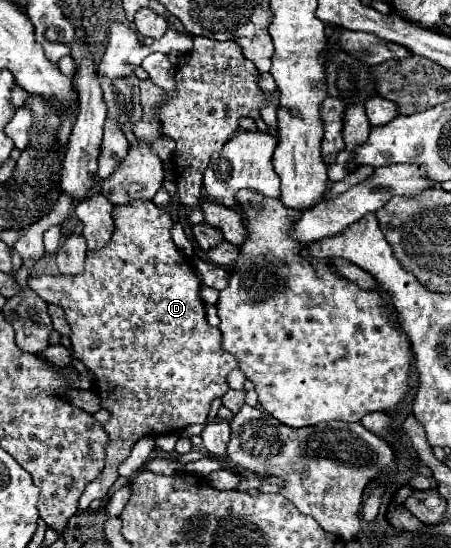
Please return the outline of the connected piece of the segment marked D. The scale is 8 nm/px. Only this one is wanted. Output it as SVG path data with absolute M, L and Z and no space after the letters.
M131 200L131 202L125 204L125 206L115 206L113 218L115 218L115 232L113 232L109 244L107 244L105 248L97 250L97 252L91 252L91 250L87 252L85 270L83 270L81 274L77 274L77 276L65 276L65 274L61 274L61 276L45 276L45 274L43 274L43 276L29 276L29 280L27 280L27 284L31 286L31 290L33 290L37 296L41 296L47 304L55 304L55 306L61 306L61 308L63 308L65 320L69 322L69 328L71 328L69 340L71 340L73 356L75 356L77 360L81 360L83 366L95 376L95 384L97 384L97 386L95 386L95 394L97 394L99 400L101 400L101 408L105 408L105 410L111 414L109 422L103 424L105 432L109 434L105 468L103 468L103 472L101 472L93 482L87 484L85 492L81 494L81 500L79 500L79 508L81 508L81 510L87 510L89 504L91 504L95 498L101 498L101 500L103 500L103 498L107 496L109 488L111 488L113 482L119 478L119 472L117 472L119 464L131 454L131 448L133 448L133 444L135 444L139 438L149 436L149 434L169 434L169 432L177 432L177 430L183 430L183 428L189 426L189 424L205 424L205 422L207 422L207 414L209 414L211 400L223 396L223 394L229 390L229 386L227 386L227 374L237 368L235 356L231 356L229 352L225 352L223 346L221 346L221 332L219 332L219 328L211 328L209 322L207 322L205 306L203 306L203 300L199 298L201 282L197 280L197 276L195 276L195 272L193 272L189 260L175 248L175 244L173 244L173 240L171 240L171 226L173 226L171 216L169 216L165 210L157 208L157 206L155 206L153 202L149 202L149 200Z

